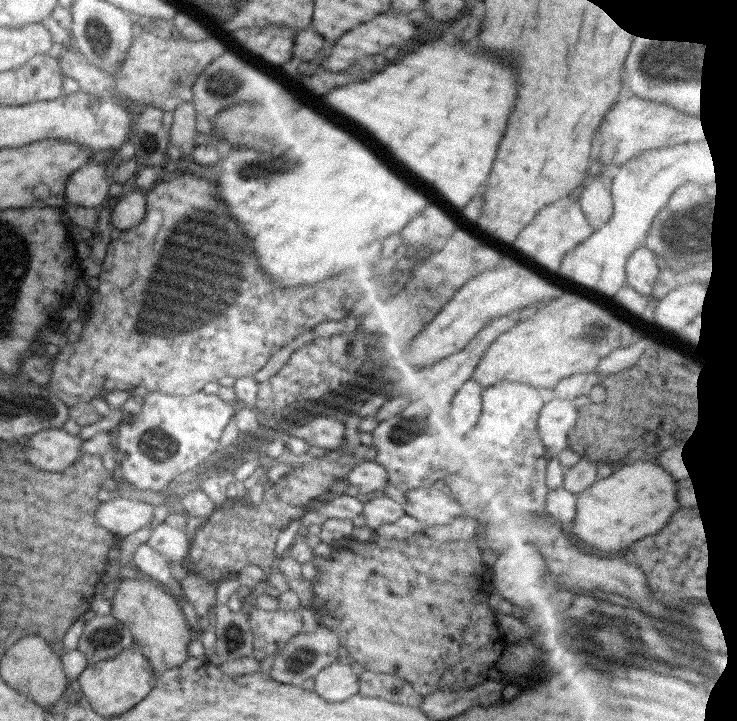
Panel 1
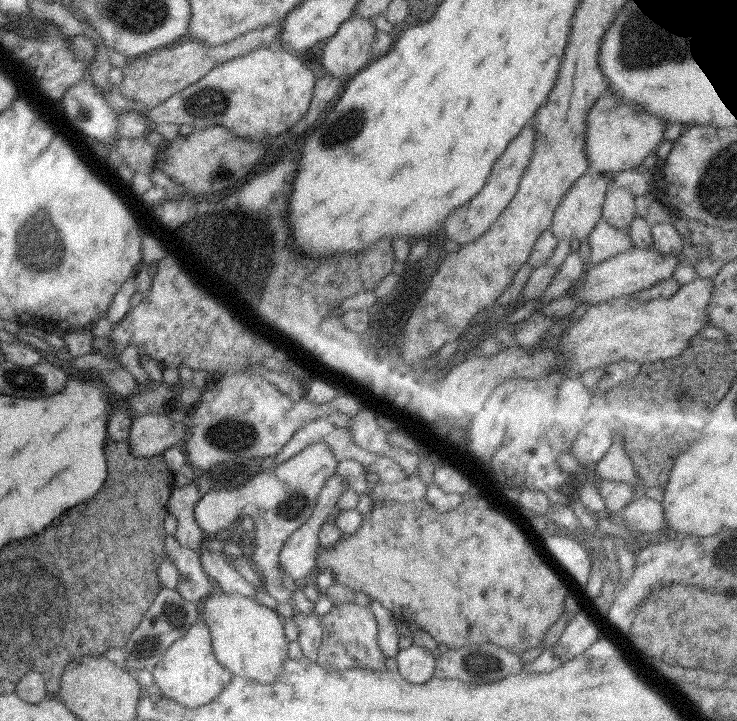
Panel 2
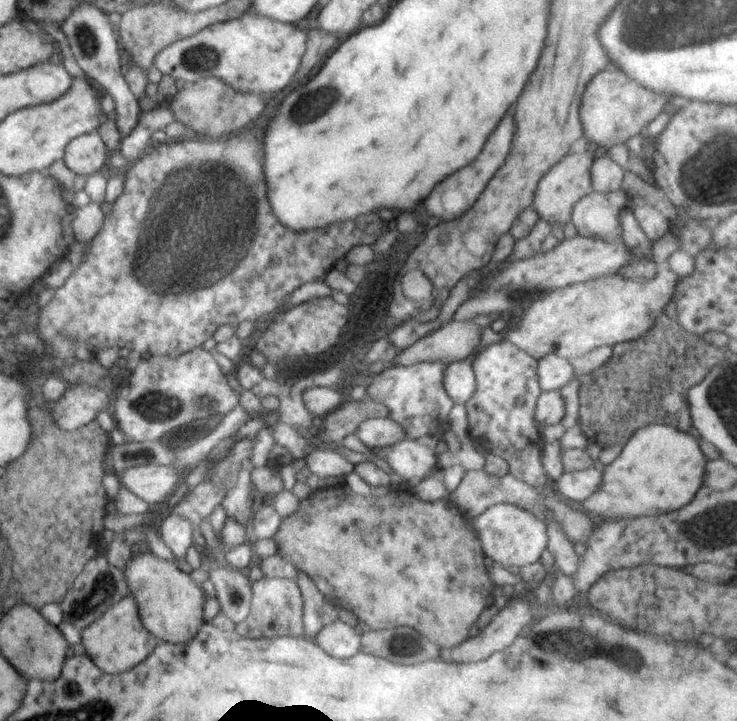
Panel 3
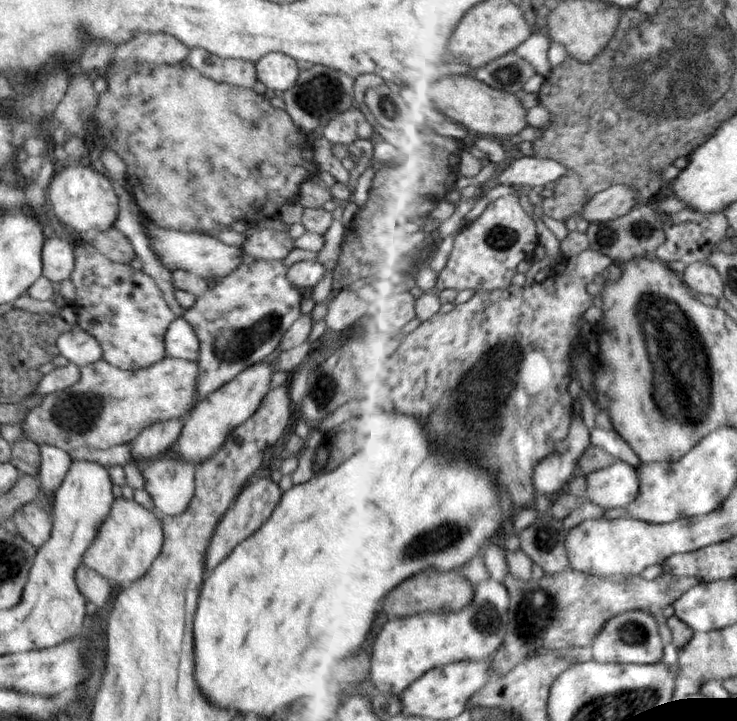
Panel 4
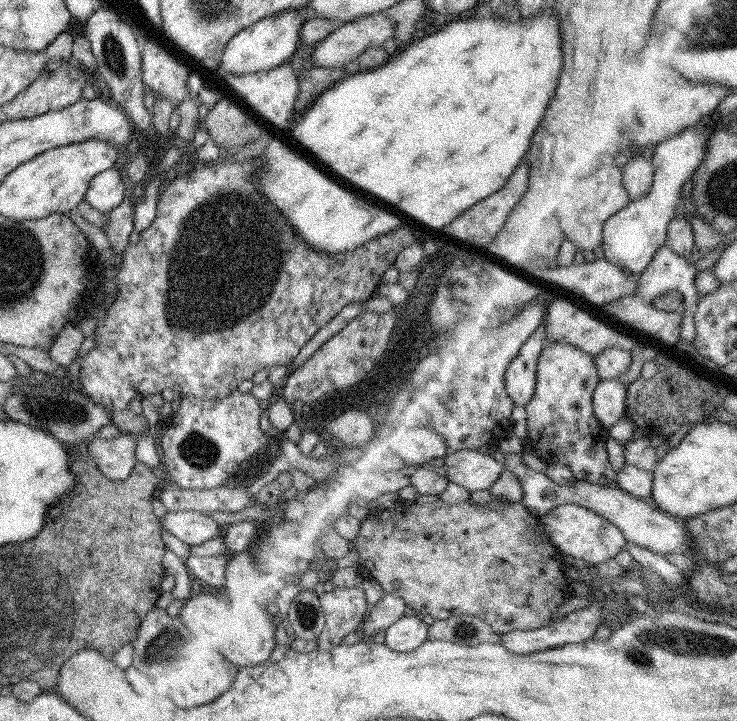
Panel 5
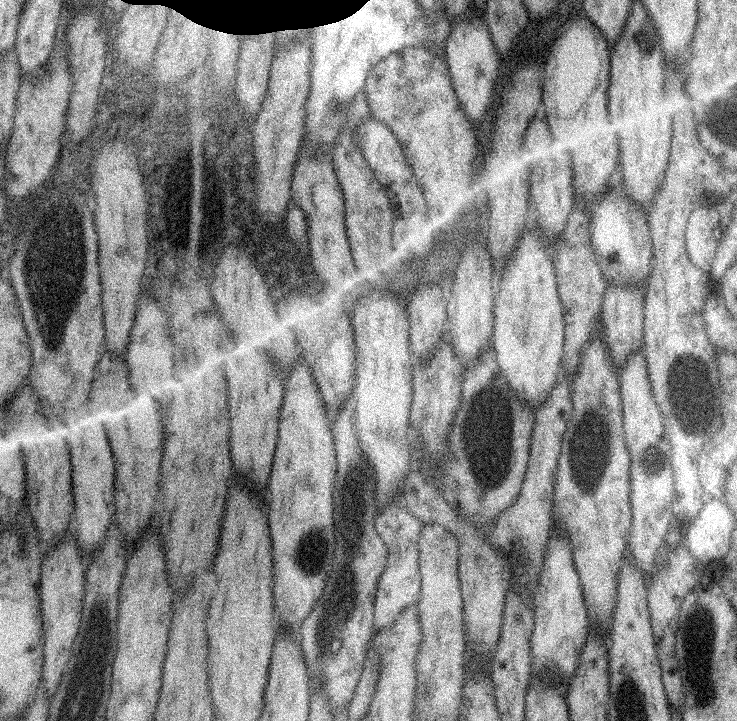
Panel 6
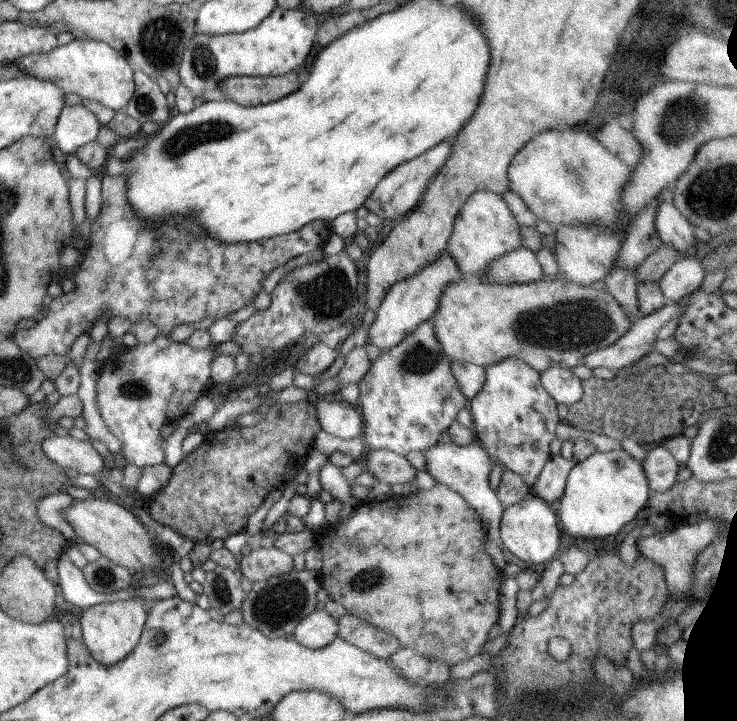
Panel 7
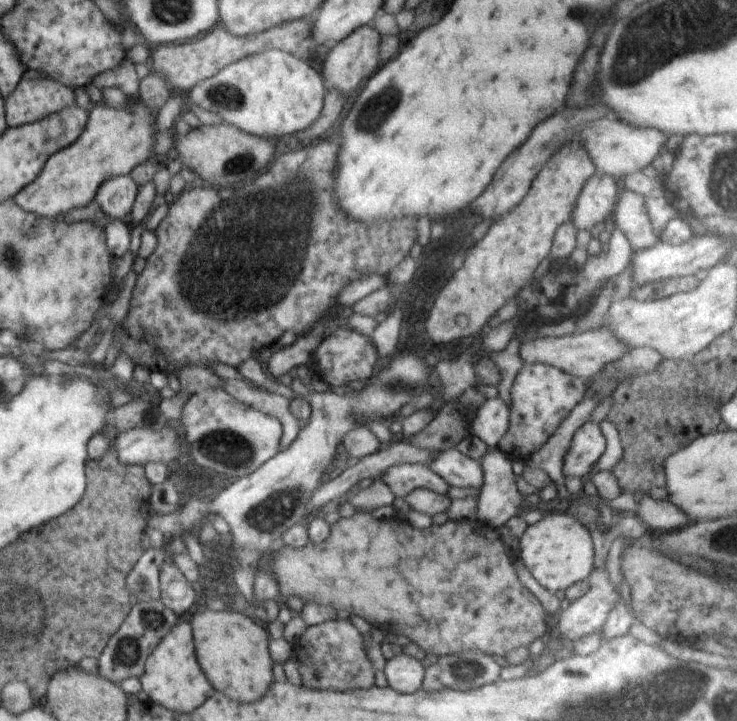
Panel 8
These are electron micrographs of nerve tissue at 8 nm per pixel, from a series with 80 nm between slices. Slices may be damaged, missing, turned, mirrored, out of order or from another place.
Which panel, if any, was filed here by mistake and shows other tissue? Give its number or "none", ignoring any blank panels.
6

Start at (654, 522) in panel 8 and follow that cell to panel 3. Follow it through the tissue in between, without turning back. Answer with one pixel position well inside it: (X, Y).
(574, 486)

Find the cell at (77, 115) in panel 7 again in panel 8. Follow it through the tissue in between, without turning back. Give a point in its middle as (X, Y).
(117, 198)

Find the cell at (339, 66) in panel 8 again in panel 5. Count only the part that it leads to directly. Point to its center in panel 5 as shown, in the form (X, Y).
(341, 48)

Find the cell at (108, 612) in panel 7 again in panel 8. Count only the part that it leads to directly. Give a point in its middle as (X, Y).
(172, 679)

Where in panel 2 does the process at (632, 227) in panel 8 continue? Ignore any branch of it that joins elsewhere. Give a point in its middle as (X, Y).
(619, 207)

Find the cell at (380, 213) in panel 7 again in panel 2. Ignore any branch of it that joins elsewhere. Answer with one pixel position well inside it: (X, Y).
(467, 225)

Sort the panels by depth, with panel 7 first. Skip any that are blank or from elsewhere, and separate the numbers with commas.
7, 4, 1, 5, 3, 2, 8

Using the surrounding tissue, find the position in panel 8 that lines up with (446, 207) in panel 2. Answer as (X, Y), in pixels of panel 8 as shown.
(465, 199)

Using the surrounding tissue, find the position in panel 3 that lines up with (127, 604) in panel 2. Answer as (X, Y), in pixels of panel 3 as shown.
(58, 568)

